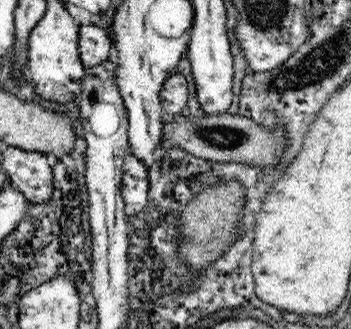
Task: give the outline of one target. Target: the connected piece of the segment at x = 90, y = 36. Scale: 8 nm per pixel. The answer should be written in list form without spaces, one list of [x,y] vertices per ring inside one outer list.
[[[93,22],[82,26],[78,34],[80,58],[86,68],[95,67],[112,58],[113,38],[105,33],[103,23]]]

